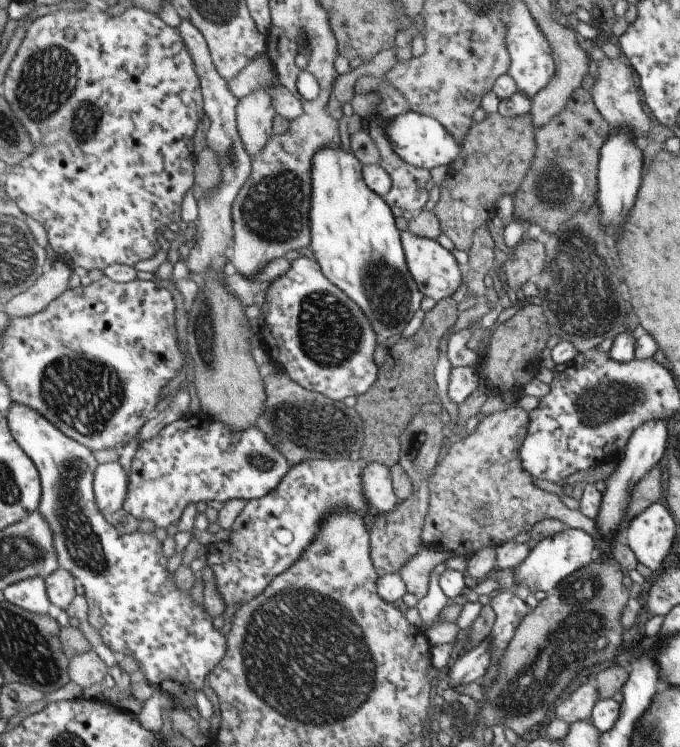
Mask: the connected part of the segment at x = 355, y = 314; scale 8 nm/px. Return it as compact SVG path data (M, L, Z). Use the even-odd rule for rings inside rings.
M302 255L291 261L287 274L277 278L268 287L259 307L264 315L259 331L261 348L284 372L307 390L341 402L349 396L365 394L378 381L380 368L377 368L373 354L379 338L373 330L373 324L369 322L369 316L355 300L351 300L329 280L316 258L311 260L307 255Z

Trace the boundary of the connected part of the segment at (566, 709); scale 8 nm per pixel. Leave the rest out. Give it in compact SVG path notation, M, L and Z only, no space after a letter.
M584 684L555 708L555 714L569 725L579 720L592 720L594 706L599 701L595 684Z

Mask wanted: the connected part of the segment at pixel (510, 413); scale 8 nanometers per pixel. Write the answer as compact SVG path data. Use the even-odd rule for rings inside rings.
M517 403L505 410L497 411L485 416L470 435L456 441L456 443L449 448L449 451L441 459L440 463L436 466L434 473L430 477L431 508L429 509L429 514L425 519L425 526L423 526L423 542L425 542L426 546L433 549L443 550L443 552L449 551L453 553L454 556L461 556L467 559L471 554L475 554L477 550L481 550L481 548L489 548L489 546L499 547L501 544L505 544L513 540L517 534L529 533L536 525L539 525L540 522L545 519L561 520L561 522L566 524L569 529L586 530L591 534L591 536L593 536L596 542L599 542L599 540L605 540L605 538L603 538L603 534L601 534L601 530L599 530L599 526L597 526L597 522L590 519L588 516L585 516L585 514L580 510L569 510L569 508L563 504L563 500L561 500L559 495L541 490L541 488L535 484L533 476L527 473L527 471L525 472L523 464L521 464L521 456L519 456L519 452L521 452L523 440L527 438L527 426L529 426L529 414L528 412L525 412L525 410L521 409L521 406Z

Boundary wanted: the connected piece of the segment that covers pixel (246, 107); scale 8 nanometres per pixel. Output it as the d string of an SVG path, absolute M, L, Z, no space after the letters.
M261 88L240 98L237 105L237 124L245 150L251 158L259 157L273 136L273 120L276 106L273 106L273 88Z

